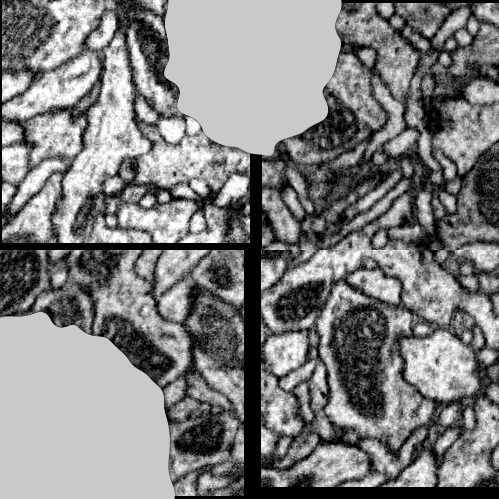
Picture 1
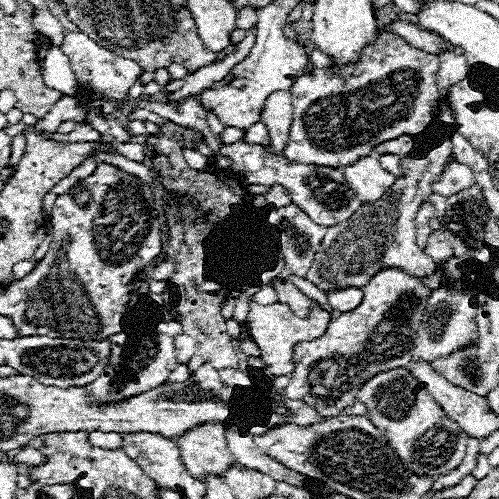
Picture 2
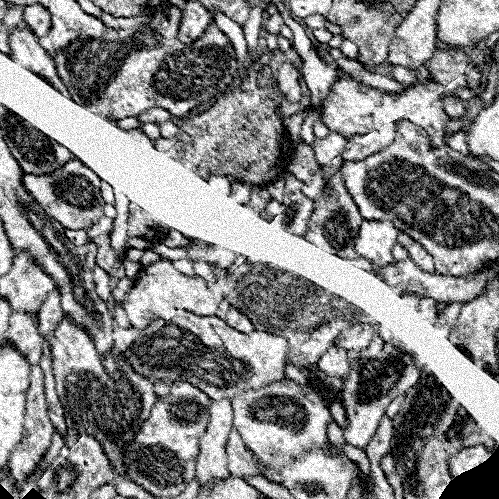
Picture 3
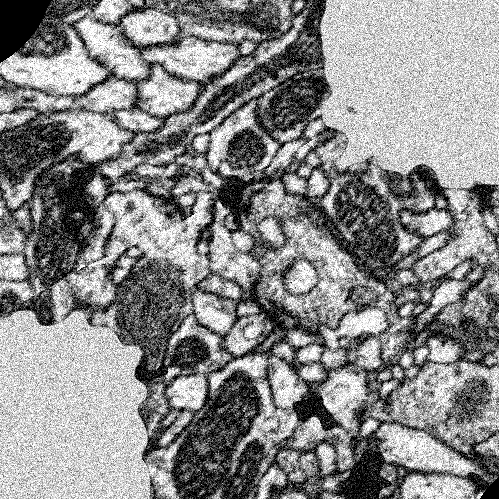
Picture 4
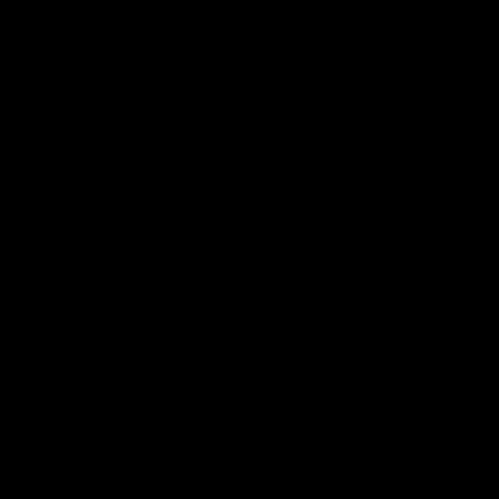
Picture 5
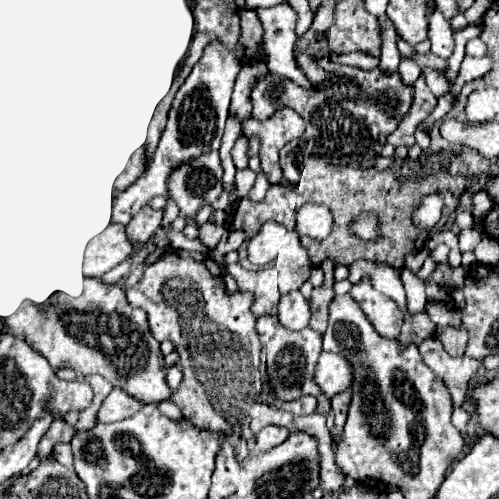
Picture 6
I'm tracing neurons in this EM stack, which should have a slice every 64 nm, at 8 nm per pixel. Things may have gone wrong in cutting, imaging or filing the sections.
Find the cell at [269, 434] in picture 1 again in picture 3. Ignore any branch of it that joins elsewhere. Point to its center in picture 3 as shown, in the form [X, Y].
[425, 311]

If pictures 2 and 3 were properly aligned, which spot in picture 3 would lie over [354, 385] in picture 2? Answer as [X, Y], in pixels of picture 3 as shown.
[175, 366]

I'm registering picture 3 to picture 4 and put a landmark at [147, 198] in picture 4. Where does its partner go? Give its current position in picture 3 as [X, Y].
[132, 292]

